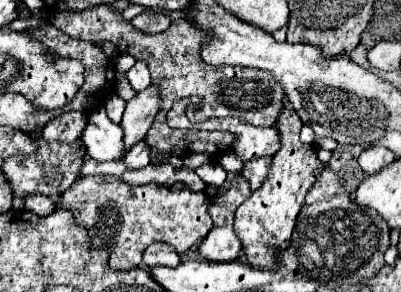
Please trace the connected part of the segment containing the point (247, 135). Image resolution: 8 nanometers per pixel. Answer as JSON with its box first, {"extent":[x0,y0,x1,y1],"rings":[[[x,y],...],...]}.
{"extent":[212,117,280,161],"rings":[[[238,117],[212,119],[212,129],[216,125],[220,125],[222,131],[232,131],[236,135],[234,153],[242,161],[250,161],[250,159],[262,157],[262,155],[274,155],[280,149],[278,129],[274,129],[274,127],[254,127]]]}

